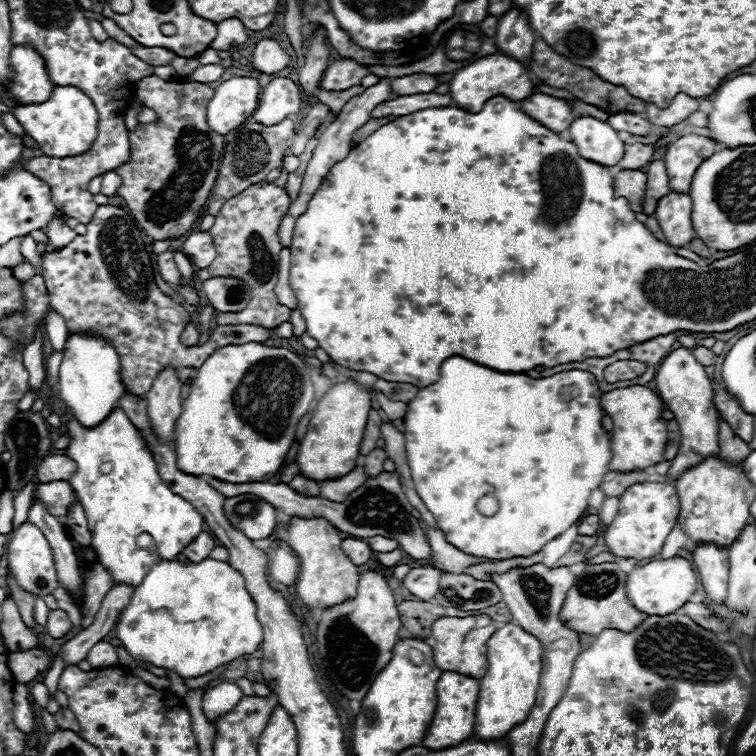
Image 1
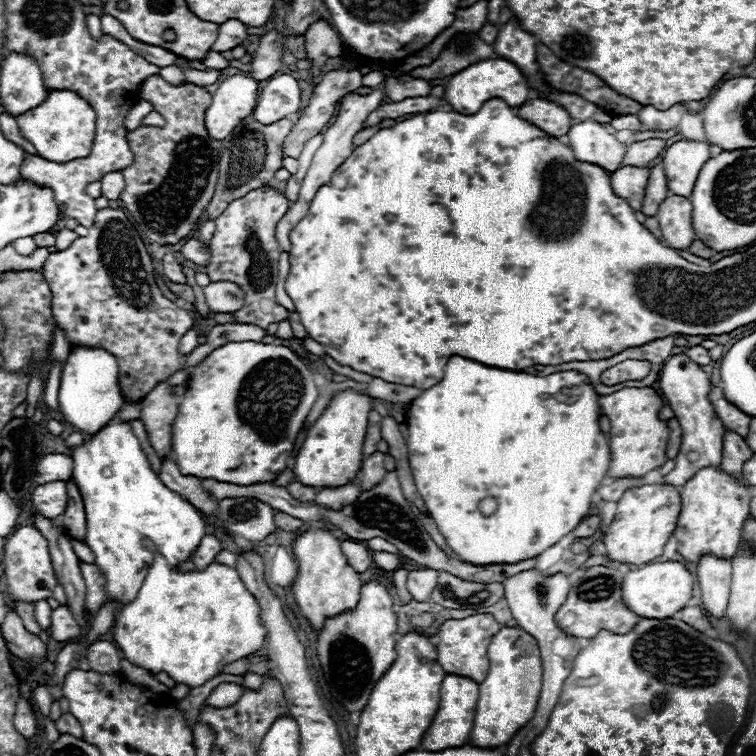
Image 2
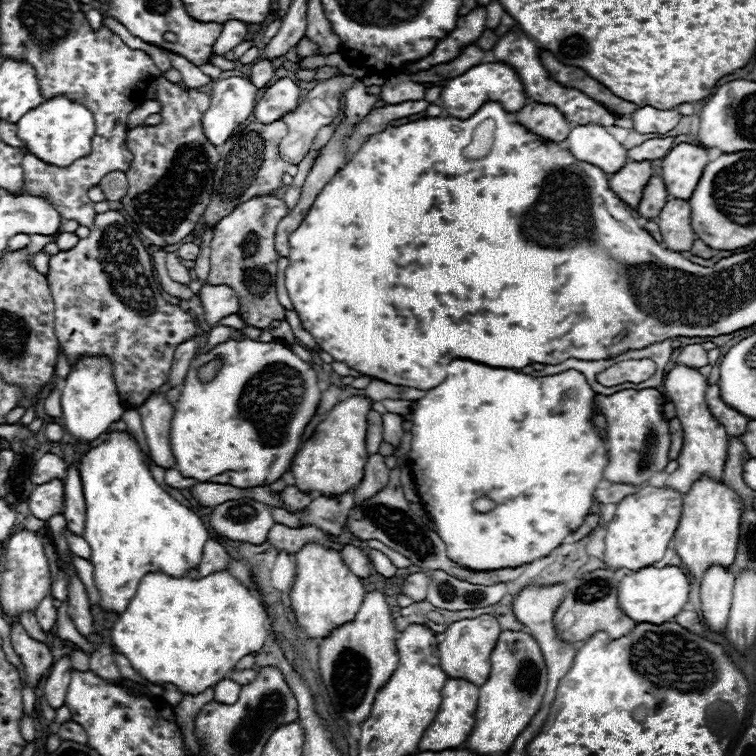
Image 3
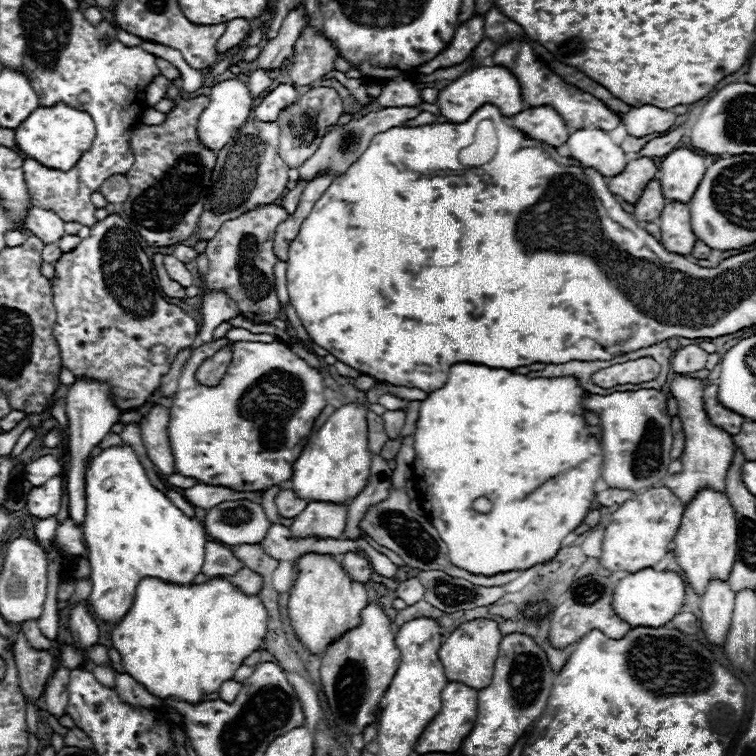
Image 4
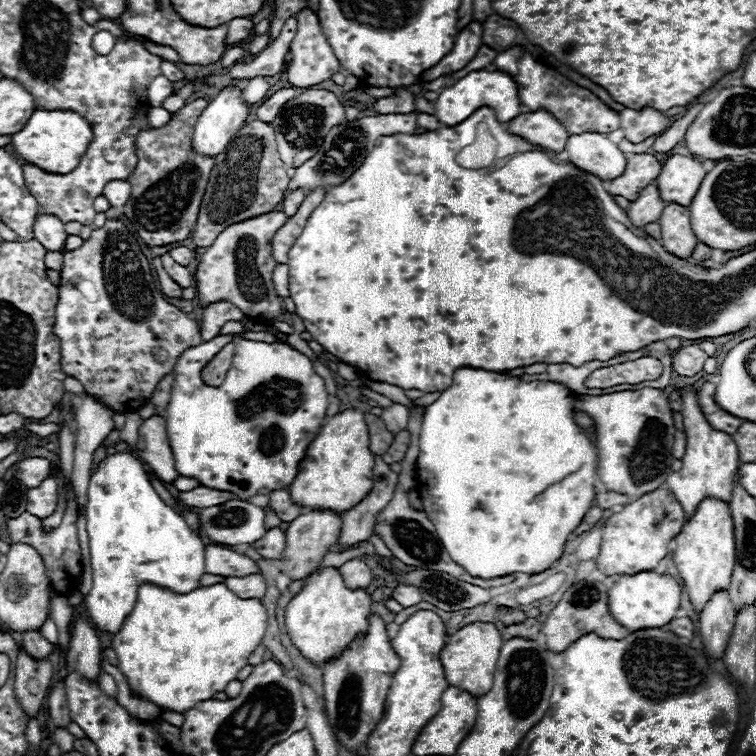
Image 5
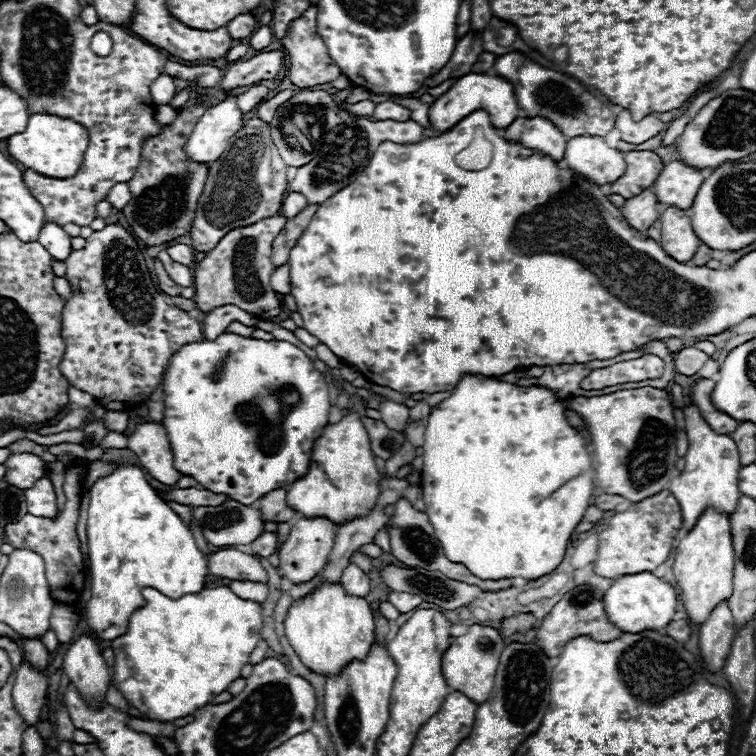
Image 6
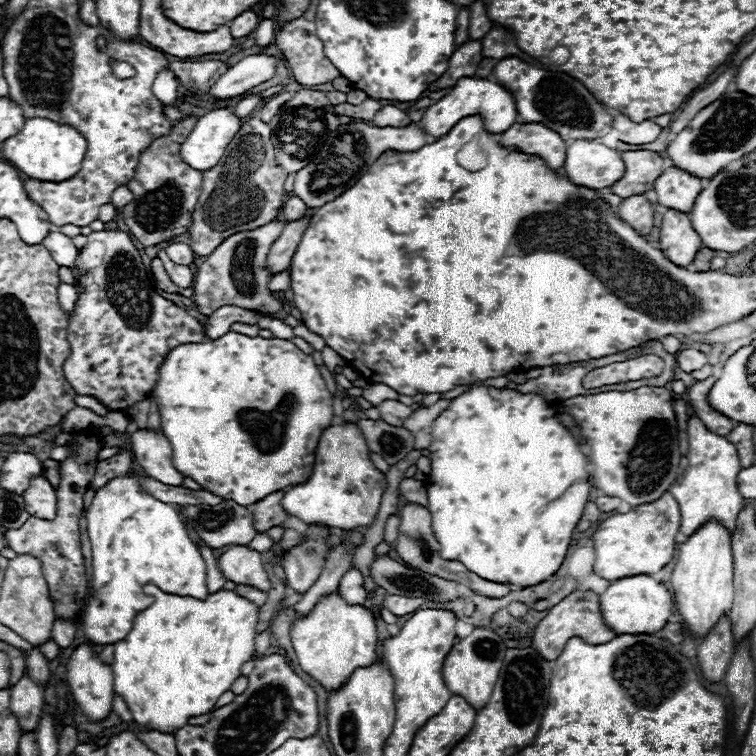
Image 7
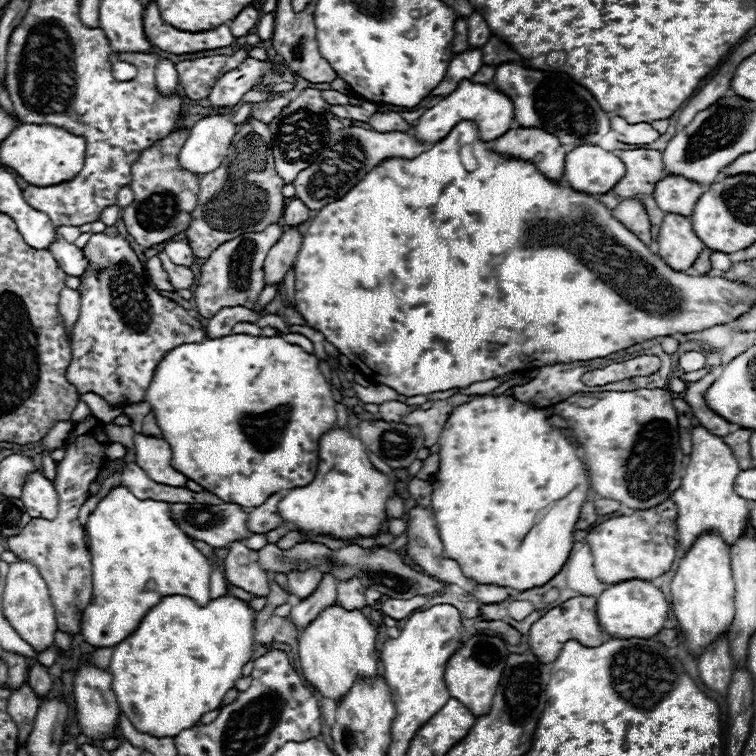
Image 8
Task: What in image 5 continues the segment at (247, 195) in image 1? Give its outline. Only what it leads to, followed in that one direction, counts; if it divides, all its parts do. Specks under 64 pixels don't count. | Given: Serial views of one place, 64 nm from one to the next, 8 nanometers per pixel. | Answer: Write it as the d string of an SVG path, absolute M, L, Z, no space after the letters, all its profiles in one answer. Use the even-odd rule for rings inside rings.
M272 210L226 226L214 244L206 248L194 274L200 304L206 306L214 300L230 300L250 320L272 320L280 316L280 296L272 284L272 270L276 268L276 260L272 258L270 242L274 232L286 224L286 220L288 216L282 210Z

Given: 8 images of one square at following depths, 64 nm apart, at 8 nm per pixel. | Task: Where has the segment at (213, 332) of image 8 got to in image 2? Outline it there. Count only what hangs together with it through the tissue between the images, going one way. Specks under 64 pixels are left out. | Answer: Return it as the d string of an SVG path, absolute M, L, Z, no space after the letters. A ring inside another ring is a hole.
M210 282L204 286L204 296L214 312L230 314L244 306L244 290L234 282Z

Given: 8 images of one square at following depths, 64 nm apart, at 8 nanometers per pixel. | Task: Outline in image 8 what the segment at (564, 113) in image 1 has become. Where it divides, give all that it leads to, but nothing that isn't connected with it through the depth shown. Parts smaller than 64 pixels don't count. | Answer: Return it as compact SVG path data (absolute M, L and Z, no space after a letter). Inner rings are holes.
M512 128L496 138L492 148L506 156L534 160L550 180L560 180L564 172L566 148L554 134L542 128Z

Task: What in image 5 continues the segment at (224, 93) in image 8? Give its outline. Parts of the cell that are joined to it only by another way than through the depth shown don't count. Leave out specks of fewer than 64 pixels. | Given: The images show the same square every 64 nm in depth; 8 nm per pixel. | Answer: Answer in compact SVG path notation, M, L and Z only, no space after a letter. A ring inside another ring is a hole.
M290 16L284 22L282 32L280 32L278 38L274 38L252 62L230 66L228 74L232 78L238 78L238 80L244 80L244 78L250 80L254 76L274 76L274 74L282 72L284 70L284 62L286 62L288 52L290 52L290 42L294 40L296 30L298 30L296 16Z

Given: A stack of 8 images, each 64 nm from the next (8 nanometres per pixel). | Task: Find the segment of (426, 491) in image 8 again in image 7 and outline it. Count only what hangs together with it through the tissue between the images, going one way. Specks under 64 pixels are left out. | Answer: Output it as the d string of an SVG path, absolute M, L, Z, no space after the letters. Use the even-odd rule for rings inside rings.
M404 478L398 486L398 494L404 496L410 504L418 504L418 506L426 506L426 486L420 480L414 478Z

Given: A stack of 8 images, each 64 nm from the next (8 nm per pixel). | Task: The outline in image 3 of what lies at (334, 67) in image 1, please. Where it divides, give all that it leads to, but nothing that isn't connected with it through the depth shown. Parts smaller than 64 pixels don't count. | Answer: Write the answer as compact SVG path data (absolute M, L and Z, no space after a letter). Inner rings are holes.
M338 74L338 76L326 78L326 80L318 82L318 84L306 94L306 98L300 102L300 106L298 106L294 112L290 112L290 114L286 114L286 116L282 118L282 120L288 124L288 134L286 134L284 140L280 142L280 156L282 156L286 162L298 164L298 162L304 158L304 154L308 152L308 148L310 148L312 140L316 138L318 130L320 130L322 126L332 124L334 118L338 116L338 112L340 112L340 100L342 100L344 92L346 92L348 88L352 88L358 80L360 80L360 78L354 76L354 74L352 74L352 76Z

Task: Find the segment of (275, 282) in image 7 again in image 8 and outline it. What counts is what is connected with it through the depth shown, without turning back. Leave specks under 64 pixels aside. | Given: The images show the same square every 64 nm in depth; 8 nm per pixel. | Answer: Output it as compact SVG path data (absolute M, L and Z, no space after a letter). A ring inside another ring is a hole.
M272 284L272 286L266 286L264 288L264 292L262 292L262 296L260 296L260 300L258 300L258 304L256 304L256 312L260 312L260 310L264 310L264 306L276 296L276 292L278 292L278 284Z

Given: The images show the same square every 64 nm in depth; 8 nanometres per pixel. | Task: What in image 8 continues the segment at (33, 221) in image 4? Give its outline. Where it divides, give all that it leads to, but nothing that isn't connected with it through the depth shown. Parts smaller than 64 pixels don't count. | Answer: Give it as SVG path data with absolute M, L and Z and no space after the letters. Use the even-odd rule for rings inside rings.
M58 236L58 238L50 244L48 250L52 252L52 256L56 258L58 266L60 266L66 274L82 276L82 272L84 272L86 266L88 266L88 260L84 258L82 250L76 248L74 244L66 242L62 236Z

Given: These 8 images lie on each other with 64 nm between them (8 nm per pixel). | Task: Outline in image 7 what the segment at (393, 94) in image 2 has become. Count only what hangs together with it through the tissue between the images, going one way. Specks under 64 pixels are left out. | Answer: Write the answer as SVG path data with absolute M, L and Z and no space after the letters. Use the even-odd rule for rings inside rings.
M386 104L386 106L382 106L382 108L376 112L372 124L378 124L378 126L386 126L386 124L406 126L406 124L410 124L410 118L408 118L408 114L406 114L404 110L396 108L396 106L392 106L392 104Z

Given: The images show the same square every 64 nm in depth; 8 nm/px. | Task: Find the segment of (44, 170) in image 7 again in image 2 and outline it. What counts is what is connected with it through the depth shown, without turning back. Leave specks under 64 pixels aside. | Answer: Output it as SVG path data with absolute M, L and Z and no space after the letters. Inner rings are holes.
M52 90L50 96L40 104L18 114L18 126L28 142L34 144L38 156L52 162L66 162L84 158L90 154L96 136L96 112L94 108L70 90Z

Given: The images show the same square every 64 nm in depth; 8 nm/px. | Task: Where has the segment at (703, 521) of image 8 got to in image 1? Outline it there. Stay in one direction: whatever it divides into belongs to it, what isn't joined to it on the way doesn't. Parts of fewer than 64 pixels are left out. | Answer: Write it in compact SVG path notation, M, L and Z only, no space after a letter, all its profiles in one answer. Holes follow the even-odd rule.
M684 346L672 350L660 362L660 366L654 374L654 382L656 382L658 396L668 406L668 410L674 414L674 418L680 426L680 436L682 436L680 452L672 460L672 466L668 472L668 476L672 480L676 480L680 472L698 464L704 456L718 454L718 412L712 402L714 384L712 384L712 378L706 374L704 366L694 358L692 350L684 348Z

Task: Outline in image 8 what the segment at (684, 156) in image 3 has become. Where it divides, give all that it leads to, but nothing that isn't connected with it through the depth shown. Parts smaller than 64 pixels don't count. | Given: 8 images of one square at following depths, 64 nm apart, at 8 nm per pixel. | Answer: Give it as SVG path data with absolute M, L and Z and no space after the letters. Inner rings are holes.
M664 176L654 186L654 200L664 212L690 216L702 192L706 192L706 186L686 180L684 176Z

